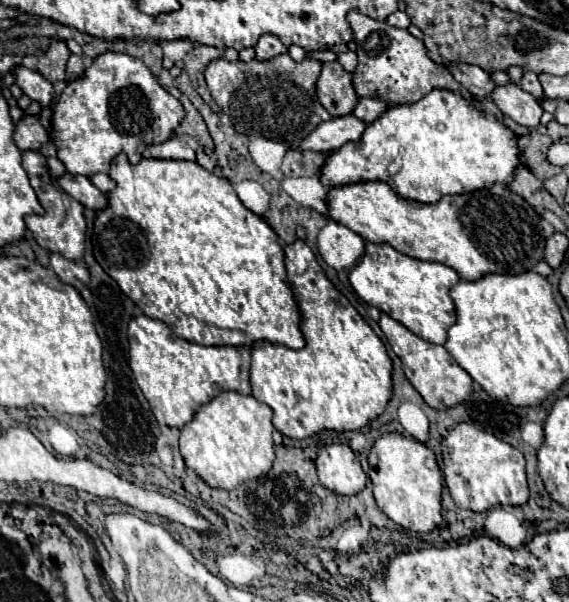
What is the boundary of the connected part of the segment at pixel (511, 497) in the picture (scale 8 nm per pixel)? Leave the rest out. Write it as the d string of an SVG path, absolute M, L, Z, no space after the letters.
M459 423L443 439L443 475L455 505L475 513L487 511L497 503L525 505L529 499L523 453L467 423Z

